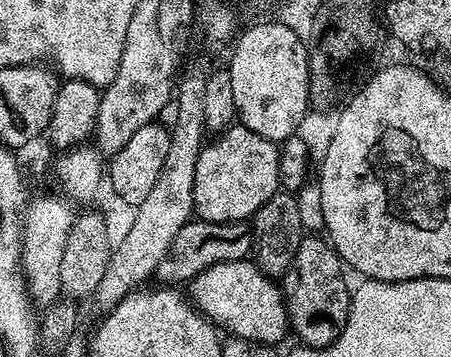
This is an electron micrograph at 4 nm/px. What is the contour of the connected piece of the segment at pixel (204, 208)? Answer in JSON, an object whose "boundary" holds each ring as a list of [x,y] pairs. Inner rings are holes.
{"boundary":[[[230,125],[217,136],[215,143],[207,142],[196,161],[194,186],[194,215],[205,223],[241,223],[249,220],[280,189],[278,164],[279,144],[252,133],[241,125]]]}

